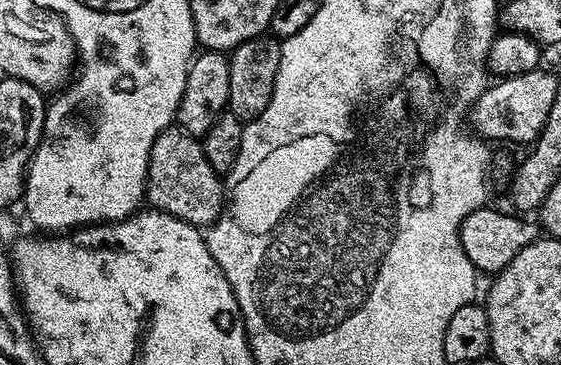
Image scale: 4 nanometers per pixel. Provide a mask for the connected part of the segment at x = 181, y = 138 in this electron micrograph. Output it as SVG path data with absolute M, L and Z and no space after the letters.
M169 126L156 137L146 181L146 200L152 208L173 214L192 225L208 227L224 209L225 190L221 181L207 161L204 146L181 127Z

